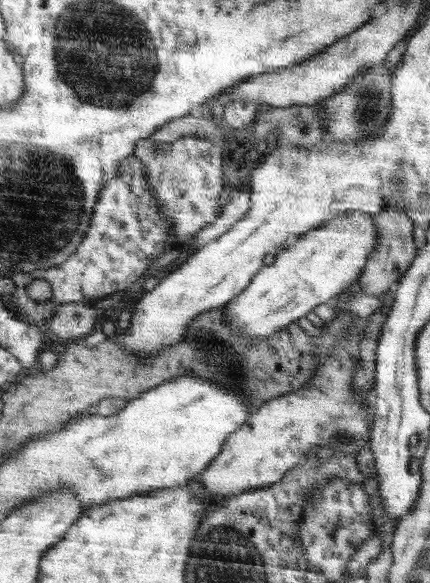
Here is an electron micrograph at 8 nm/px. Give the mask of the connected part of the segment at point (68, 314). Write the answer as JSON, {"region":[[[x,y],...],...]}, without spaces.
{"region":[[[63,304],[47,322],[47,328],[61,340],[81,342],[83,338],[87,338],[87,334],[95,332],[99,314],[103,314],[103,310],[97,310],[89,304]]]}

